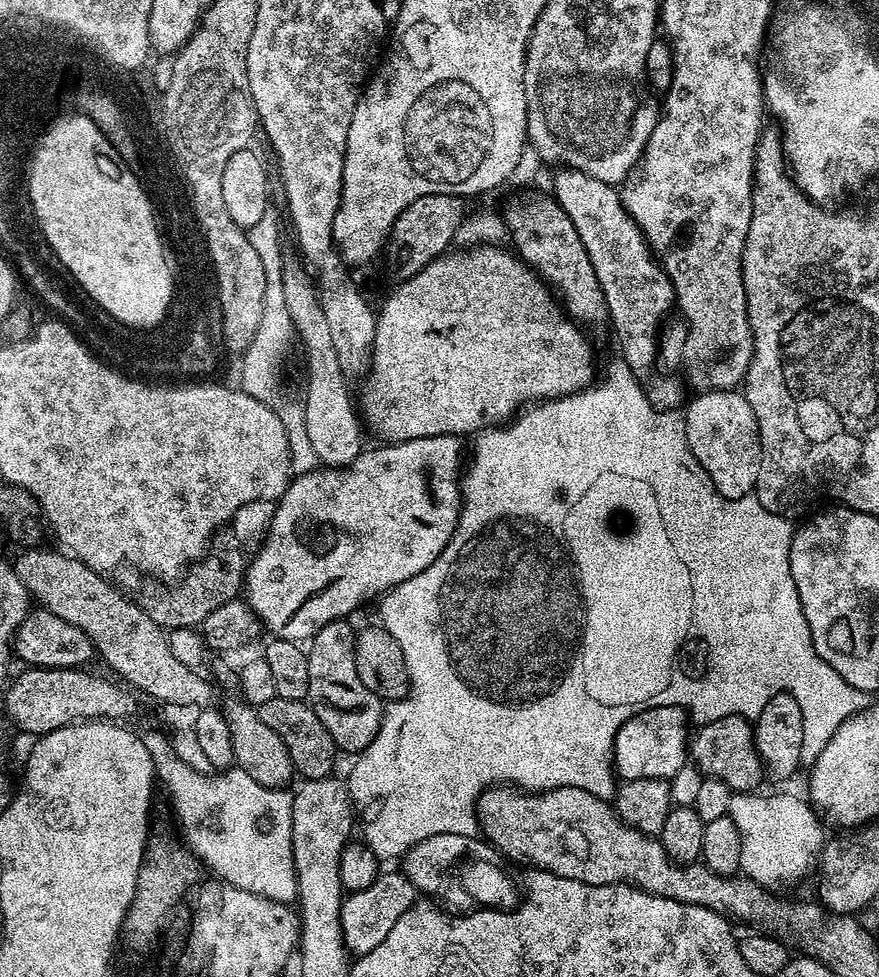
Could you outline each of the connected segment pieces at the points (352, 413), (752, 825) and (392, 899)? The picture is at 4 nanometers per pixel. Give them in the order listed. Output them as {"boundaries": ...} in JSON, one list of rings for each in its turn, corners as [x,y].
{"boundaries":[[[[288,262],[283,265],[278,276],[278,287],[286,298],[286,310],[290,310],[290,322],[299,343],[300,340],[304,343],[304,356],[308,359],[308,385],[302,393],[306,435],[310,437],[310,443],[314,445],[314,454],[321,465],[330,468],[347,468],[359,458],[362,451],[360,445],[362,420],[358,415],[357,405],[356,408],[352,405],[352,396],[348,393],[350,384],[342,372],[338,354],[334,354],[334,342],[330,338],[330,322],[326,322],[326,314],[320,307],[313,277],[306,271],[305,265],[300,264]]],[[[757,795],[756,816],[739,817],[742,838],[743,875],[758,884],[792,884],[817,871],[820,853],[824,851],[825,825],[815,808],[804,800],[767,800]]],[[[385,871],[373,884],[366,886],[366,890],[345,895],[341,906],[341,929],[348,952],[357,957],[365,956],[374,950],[374,946],[386,942],[386,934],[394,930],[398,918],[402,918],[402,914],[406,914],[417,900],[416,887],[399,871]]]]}

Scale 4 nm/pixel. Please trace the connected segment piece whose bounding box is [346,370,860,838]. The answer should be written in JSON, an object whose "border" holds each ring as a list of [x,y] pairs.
{"border":[[[624,370],[624,373],[622,373],[622,374],[621,374],[621,376],[608,376],[608,377],[606,377],[606,378],[605,378],[605,380],[600,380],[600,379],[597,379],[597,380],[596,380],[596,381],[595,381],[595,383],[593,383],[593,384],[592,384],[592,385],[591,385],[591,386],[589,386],[589,387],[587,387],[587,388],[585,388],[585,389],[584,389],[584,391],[583,391],[583,392],[576,392],[576,393],[574,393],[574,395],[572,395],[572,396],[561,396],[561,397],[560,397],[560,399],[559,399],[559,400],[546,400],[546,401],[543,401],[543,402],[540,402],[540,403],[537,403],[537,404],[536,404],[536,405],[535,405],[535,406],[532,406],[532,407],[529,407],[529,408],[528,408],[528,409],[527,409],[527,410],[524,410],[524,411],[521,411],[521,412],[520,412],[520,413],[519,413],[519,415],[517,415],[517,416],[516,416],[516,417],[515,417],[515,419],[513,419],[513,420],[512,420],[512,421],[511,421],[511,423],[509,423],[509,424],[508,424],[508,425],[507,425],[507,426],[497,426],[497,427],[494,427],[494,428],[490,428],[490,429],[487,429],[487,430],[484,430],[484,431],[481,431],[481,432],[480,432],[480,433],[479,433],[479,435],[477,435],[477,436],[476,436],[476,437],[475,437],[475,440],[476,440],[476,439],[477,439],[477,440],[476,440],[476,445],[474,445],[474,446],[473,446],[473,448],[472,448],[472,461],[470,461],[470,462],[469,462],[469,464],[468,464],[468,461],[467,461],[467,464],[466,464],[466,467],[465,467],[465,468],[464,468],[464,469],[463,469],[463,472],[462,472],[462,479],[461,479],[461,481],[460,481],[460,499],[461,499],[461,501],[462,501],[462,503],[461,503],[461,505],[460,505],[460,520],[459,520],[459,521],[458,521],[458,522],[457,522],[457,523],[456,523],[456,532],[455,532],[455,534],[454,534],[454,535],[453,535],[453,536],[452,536],[452,541],[451,541],[451,542],[449,542],[449,544],[448,544],[448,545],[447,545],[447,546],[445,546],[445,547],[444,547],[444,549],[443,549],[443,550],[442,550],[442,554],[441,554],[441,555],[440,555],[440,556],[439,556],[439,558],[438,558],[438,559],[437,559],[437,560],[436,560],[436,561],[434,561],[434,563],[433,563],[433,564],[431,564],[431,566],[430,566],[430,567],[428,567],[428,569],[427,569],[427,570],[426,570],[426,571],[425,571],[425,572],[423,572],[423,573],[422,573],[422,574],[418,574],[418,575],[417,575],[417,576],[415,576],[415,577],[414,577],[414,578],[410,578],[410,579],[409,579],[409,580],[407,580],[407,581],[406,581],[406,582],[402,582],[402,583],[401,583],[401,584],[400,584],[400,585],[399,585],[399,586],[398,586],[398,587],[397,587],[397,588],[391,588],[391,589],[390,589],[390,591],[389,591],[389,592],[386,592],[386,593],[383,593],[383,596],[382,596],[382,599],[381,599],[381,600],[380,600],[380,601],[379,601],[379,604],[380,604],[380,603],[381,603],[381,604],[380,604],[380,619],[378,619],[378,620],[379,620],[379,623],[380,623],[380,624],[381,624],[381,625],[382,625],[382,627],[383,627],[383,628],[384,628],[384,629],[385,629],[385,630],[386,630],[386,631],[388,631],[388,632],[389,632],[389,634],[390,634],[390,635],[392,635],[392,636],[393,636],[393,638],[394,638],[394,641],[396,641],[396,642],[398,642],[398,645],[400,645],[400,647],[401,647],[401,648],[402,648],[402,658],[404,658],[404,659],[405,659],[405,670],[407,670],[407,671],[408,671],[408,682],[409,682],[409,685],[410,685],[410,687],[409,687],[409,690],[408,690],[408,694],[407,694],[407,696],[405,696],[405,697],[404,697],[404,699],[403,699],[403,700],[393,700],[393,701],[391,701],[391,703],[389,703],[389,704],[388,704],[388,705],[387,705],[387,707],[385,707],[385,710],[384,710],[384,717],[383,717],[383,718],[382,718],[382,722],[381,722],[381,723],[380,723],[380,729],[379,729],[379,730],[378,730],[378,734],[377,734],[377,735],[376,735],[376,737],[375,737],[375,738],[374,738],[374,742],[370,742],[370,746],[366,746],[366,747],[365,747],[365,748],[364,748],[364,751],[363,751],[363,752],[361,752],[361,753],[359,753],[359,755],[357,755],[357,756],[356,756],[356,757],[355,757],[355,760],[356,760],[356,765],[354,765],[354,766],[353,766],[353,768],[352,768],[352,773],[350,773],[350,774],[349,774],[349,776],[348,776],[348,778],[347,778],[347,777],[346,777],[346,787],[347,787],[347,790],[348,790],[348,793],[349,793],[349,795],[350,795],[350,796],[351,796],[351,802],[352,802],[352,804],[353,804],[353,805],[354,805],[354,808],[355,808],[355,811],[356,811],[356,812],[357,812],[357,813],[358,813],[358,816],[384,816],[384,820],[400,820],[400,816],[402,816],[402,814],[404,814],[404,812],[408,812],[408,820],[416,820],[416,828],[450,828],[450,830],[442,830],[442,834],[462,834],[462,835],[463,835],[463,836],[467,836],[467,837],[469,837],[469,838],[472,838],[472,837],[475,837],[475,836],[474,836],[474,834],[475,834],[475,835],[477,835],[477,832],[478,832],[478,813],[477,813],[477,811],[476,811],[476,802],[477,802],[477,800],[479,800],[479,799],[480,799],[480,795],[481,795],[481,794],[482,794],[482,793],[484,793],[484,790],[485,790],[485,789],[486,789],[486,788],[490,788],[490,787],[493,787],[493,786],[515,786],[515,787],[517,787],[517,788],[519,788],[519,789],[521,789],[521,790],[527,790],[527,791],[530,791],[530,792],[548,792],[548,791],[549,791],[549,790],[550,790],[550,789],[551,789],[551,788],[565,788],[565,787],[566,787],[566,786],[578,786],[578,787],[579,787],[579,788],[581,788],[581,789],[582,789],[582,790],[586,790],[586,791],[587,791],[587,792],[589,792],[589,793],[590,793],[590,794],[594,794],[594,795],[595,795],[595,796],[597,796],[597,798],[598,798],[598,799],[599,799],[599,800],[606,800],[606,801],[611,801],[611,800],[612,800],[612,799],[613,799],[613,797],[615,797],[615,794],[616,794],[616,790],[617,790],[617,787],[618,787],[618,780],[617,780],[617,777],[616,777],[616,776],[615,776],[615,775],[614,775],[614,765],[613,765],[613,762],[612,762],[612,747],[613,747],[613,746],[614,746],[614,742],[615,742],[615,741],[616,741],[616,735],[617,735],[617,734],[618,734],[618,730],[619,730],[619,729],[620,729],[620,728],[621,728],[621,727],[622,727],[622,725],[624,725],[624,721],[625,721],[625,720],[628,720],[628,719],[630,719],[630,718],[634,718],[634,714],[635,714],[635,712],[642,712],[642,711],[644,711],[644,709],[645,709],[645,707],[646,707],[646,706],[647,706],[647,707],[649,707],[649,708],[657,708],[657,707],[658,707],[658,706],[676,706],[676,707],[678,707],[678,708],[682,708],[682,709],[685,709],[685,710],[686,710],[686,711],[687,711],[687,713],[688,713],[688,715],[689,715],[689,717],[692,717],[692,718],[694,718],[694,720],[695,720],[695,723],[696,723],[696,724],[697,724],[697,725],[702,725],[702,724],[709,724],[709,723],[710,723],[710,722],[718,722],[718,718],[730,718],[730,717],[731,717],[731,716],[742,716],[742,717],[745,717],[745,718],[754,718],[754,717],[755,717],[755,716],[757,716],[757,714],[759,714],[759,712],[760,712],[760,711],[761,711],[761,710],[762,710],[762,706],[766,706],[766,702],[770,702],[770,698],[774,698],[774,697],[775,697],[775,696],[776,696],[776,695],[778,695],[778,694],[779,694],[779,693],[780,693],[780,692],[789,692],[789,693],[790,693],[790,695],[792,695],[792,697],[793,697],[793,698],[794,698],[794,702],[798,702],[798,710],[802,710],[802,734],[803,734],[803,735],[804,735],[804,737],[803,737],[803,738],[802,738],[802,754],[801,754],[801,755],[800,755],[800,762],[801,762],[801,765],[804,765],[804,766],[810,766],[810,765],[811,765],[811,764],[813,764],[813,763],[814,763],[814,762],[815,762],[815,761],[816,761],[816,760],[819,760],[819,758],[820,758],[820,755],[821,755],[821,754],[822,754],[822,750],[821,750],[821,749],[820,749],[820,744],[823,744],[823,746],[826,746],[826,742],[830,742],[830,738],[834,738],[834,734],[835,734],[835,733],[836,733],[836,732],[837,732],[837,731],[838,731],[838,729],[839,729],[839,728],[843,728],[843,727],[844,727],[844,723],[846,723],[846,722],[847,722],[847,721],[848,721],[848,719],[850,719],[850,717],[851,717],[851,716],[855,716],[855,715],[856,715],[856,714],[857,714],[857,713],[859,713],[859,712],[860,712],[860,710],[859,710],[859,709],[858,709],[858,708],[857,708],[857,707],[856,707],[856,704],[852,704],[852,688],[851,688],[851,686],[850,686],[850,685],[848,685],[848,684],[847,684],[847,683],[846,683],[846,682],[845,682],[845,681],[844,681],[844,680],[843,680],[843,678],[841,678],[841,677],[840,677],[840,675],[839,675],[839,674],[837,674],[837,673],[836,673],[836,672],[835,672],[835,670],[833,670],[833,669],[832,669],[832,668],[831,668],[831,666],[830,666],[830,665],[829,665],[829,664],[828,664],[828,663],[826,663],[826,661],[825,661],[825,660],[824,660],[824,659],[822,659],[822,658],[821,658],[821,657],[820,657],[820,656],[819,656],[819,655],[818,655],[818,653],[817,653],[817,652],[816,652],[816,651],[815,651],[815,650],[814,650],[814,646],[813,646],[813,645],[812,645],[812,639],[811,639],[811,638],[810,638],[810,626],[809,626],[809,625],[808,625],[808,623],[807,623],[807,622],[806,622],[806,614],[805,614],[805,613],[804,613],[804,611],[803,611],[803,610],[802,610],[802,602],[801,602],[801,601],[800,601],[800,599],[799,599],[799,598],[798,598],[798,592],[797,592],[797,590],[796,590],[796,587],[795,587],[795,586],[794,586],[794,578],[793,578],[793,577],[792,577],[792,575],[791,575],[791,574],[790,574],[790,546],[791,546],[791,545],[792,545],[792,534],[793,534],[793,531],[794,531],[794,528],[793,528],[793,525],[791,525],[791,526],[790,526],[790,525],[788,525],[788,524],[791,524],[791,523],[789,523],[789,521],[788,521],[788,520],[787,520],[787,519],[785,519],[785,517],[783,517],[783,516],[774,516],[774,515],[772,515],[772,513],[770,513],[770,512],[767,512],[767,511],[766,511],[766,510],[765,510],[765,509],[764,509],[764,507],[762,507],[762,505],[760,505],[760,504],[759,504],[759,502],[758,502],[758,501],[757,501],[757,500],[756,500],[756,497],[755,497],[755,495],[751,495],[751,496],[743,496],[743,497],[742,497],[742,498],[741,498],[741,499],[740,499],[740,500],[725,500],[725,499],[724,499],[724,497],[723,497],[723,496],[721,496],[721,495],[720,495],[720,493],[719,493],[719,492],[717,492],[717,490],[716,490],[716,487],[714,487],[714,486],[713,486],[713,484],[711,484],[711,485],[710,485],[710,486],[706,486],[706,484],[700,484],[700,486],[698,486],[698,484],[692,484],[692,482],[686,482],[686,480],[682,480],[682,472],[674,472],[674,468],[660,468],[660,418],[658,418],[658,411],[656,411],[656,409],[655,409],[655,408],[653,408],[653,407],[652,407],[652,404],[651,404],[651,403],[650,403],[650,401],[649,401],[649,400],[648,400],[648,397],[647,397],[647,395],[646,395],[646,392],[645,392],[645,389],[644,389],[644,388],[643,388],[643,387],[642,387],[642,386],[641,386],[641,388],[640,388],[640,386],[639,386],[639,384],[638,384],[638,383],[637,383],[637,382],[636,382],[636,380],[635,380],[635,379],[636,379],[636,380],[637,380],[637,377],[636,377],[636,376],[635,376],[635,375],[633,375],[633,373],[632,373],[632,372],[631,372],[631,371],[628,371],[628,370]]]}

